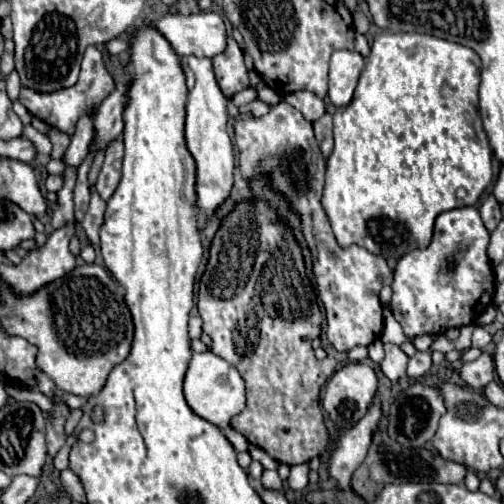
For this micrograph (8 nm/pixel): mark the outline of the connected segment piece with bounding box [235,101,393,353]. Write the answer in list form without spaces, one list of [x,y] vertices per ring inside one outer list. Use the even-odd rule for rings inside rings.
[[[281,101],[271,107],[265,117],[239,117],[235,121],[237,147],[241,151],[239,165],[243,177],[253,177],[257,173],[269,173],[273,177],[273,187],[283,193],[293,209],[301,215],[301,229],[305,237],[315,241],[313,251],[313,273],[317,277],[319,299],[325,305],[327,315],[327,339],[329,343],[347,353],[357,345],[371,345],[381,337],[383,331],[383,307],[379,301],[379,291],[383,285],[391,285],[393,271],[381,255],[369,253],[365,247],[351,245],[339,247],[331,231],[327,213],[323,211],[323,183],[325,183],[325,163],[313,135],[313,127],[305,117]]]

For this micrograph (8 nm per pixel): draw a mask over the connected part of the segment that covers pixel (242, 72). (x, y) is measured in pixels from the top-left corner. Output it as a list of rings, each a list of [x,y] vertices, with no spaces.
[[[229,37],[225,53],[213,57],[213,69],[215,69],[215,77],[217,77],[219,87],[227,97],[233,97],[235,93],[249,87],[247,67],[243,63],[243,53],[233,37]]]

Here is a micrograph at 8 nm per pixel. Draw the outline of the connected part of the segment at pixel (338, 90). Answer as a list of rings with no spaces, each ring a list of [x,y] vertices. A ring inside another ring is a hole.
[[[335,51],[329,65],[329,99],[335,107],[345,107],[353,99],[365,59],[357,51]]]

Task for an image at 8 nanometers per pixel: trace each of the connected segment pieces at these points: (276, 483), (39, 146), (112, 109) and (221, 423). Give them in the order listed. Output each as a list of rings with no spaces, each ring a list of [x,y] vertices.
[[[263,471],[263,477],[261,477],[261,485],[263,487],[271,487],[271,489],[277,489],[277,491],[281,491],[281,487],[283,487],[283,481],[281,481],[281,477],[277,475],[277,471]]]
[[[27,125],[27,127],[23,129],[23,135],[35,145],[35,151],[37,151],[39,155],[49,155],[49,153],[51,153],[51,141],[49,141],[45,135],[41,135],[37,129],[33,129],[31,125]]]
[[[121,81],[117,83],[115,91],[101,103],[101,107],[95,113],[93,119],[93,141],[89,151],[97,153],[97,151],[105,151],[109,147],[111,141],[117,139],[117,135],[123,133],[123,107],[125,107],[125,91],[129,87],[129,81]]]
[[[213,351],[193,353],[193,359],[185,375],[185,399],[199,417],[207,419],[219,429],[225,429],[229,427],[231,417],[239,415],[245,407],[245,385],[239,371]]]

